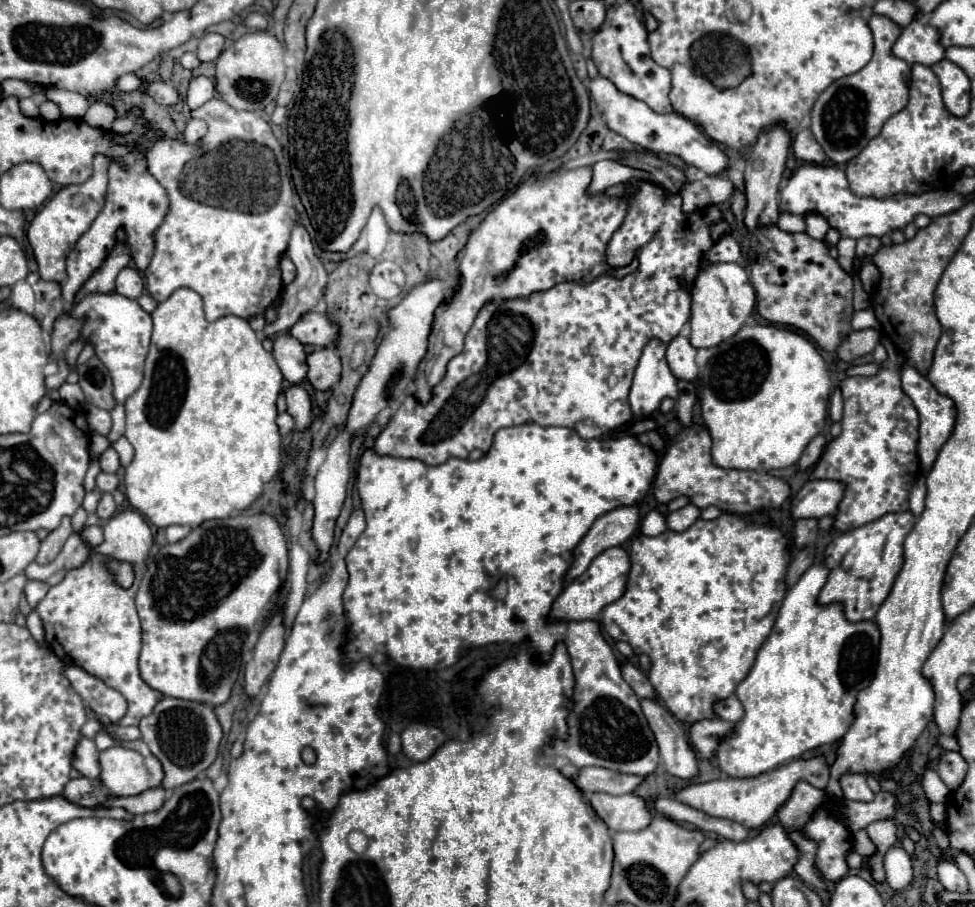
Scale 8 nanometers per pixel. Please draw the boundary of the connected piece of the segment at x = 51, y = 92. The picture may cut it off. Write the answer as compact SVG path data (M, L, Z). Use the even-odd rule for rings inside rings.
M49 88L45 92L45 98L53 100L55 104L59 104L63 118L83 118L87 108L89 108L89 98L81 96L79 92Z

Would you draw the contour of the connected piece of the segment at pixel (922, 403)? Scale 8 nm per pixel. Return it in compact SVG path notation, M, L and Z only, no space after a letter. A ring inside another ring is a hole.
M909 362L903 364L901 368L901 388L903 392L913 400L917 412L919 412L919 440L917 440L917 454L921 460L921 466L927 470L933 466L941 446L947 442L947 438L953 432L953 424L955 424L955 404L951 398L939 394L935 390L935 386L927 380L927 376L923 376L921 372L917 372L915 366L911 366Z

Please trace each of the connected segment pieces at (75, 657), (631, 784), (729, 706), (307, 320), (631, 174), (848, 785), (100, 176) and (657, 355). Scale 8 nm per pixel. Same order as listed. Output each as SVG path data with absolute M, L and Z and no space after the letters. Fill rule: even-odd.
M91 556L89 562L85 562L81 568L69 570L67 576L63 578L63 582L53 586L49 590L49 594L37 606L37 614L41 616L43 626L45 626L45 638L47 638L49 648L61 660L69 660L69 662L81 666L85 672L101 678L107 686L119 690L125 696L125 700L129 702L129 712L119 722L119 726L139 724L139 720L143 716L151 714L151 710L155 708L159 698L163 698L163 694L149 688L141 680L139 668L137 668L139 650L141 650L141 626L139 626L137 610L135 610L135 594L137 594L139 582L141 582L141 574L143 574L141 566L135 566L135 576L137 576L135 586L131 586L131 590L119 590L119 586L115 586L115 582L111 582L111 574L107 574L107 568L103 566L103 556Z
M587 766L575 778L575 784L583 792L607 792L607 794L627 794L633 792L643 782L643 776L621 774L615 770Z
M729 696L727 700L723 702L717 702L715 704L715 712L719 714L719 718L727 720L727 722L739 722L743 718L743 704L737 700L737 696Z
M311 312L311 314L303 314L303 318L291 328L291 336L295 336L301 344L327 348L337 344L339 326L327 314Z
M599 160L591 166L591 172L593 172L593 178L591 178L591 184L587 188L587 194L599 194L605 188L619 184L619 182L627 182L631 178L635 178L635 180L649 178L649 172L631 168L631 166L621 164L617 160Z
M846 773L839 780L843 798L845 800L859 800L859 802L871 802L875 794L871 792L869 786L865 786L865 776L863 774Z
M97 156L93 162L93 176L85 184L61 188L43 206L43 210L33 218L33 222L27 230L27 238L29 238L29 244L35 252L35 260L39 264L39 274L43 280L65 282L65 278L67 278L67 272L65 272L67 254L73 250L77 240L87 232L87 228L91 226L91 222L97 218L97 214L101 212L101 208L105 204L109 164L111 164L111 158Z
M653 338L635 368L629 402L635 418L649 418L663 398L677 398L677 378L671 374L665 360L665 344Z

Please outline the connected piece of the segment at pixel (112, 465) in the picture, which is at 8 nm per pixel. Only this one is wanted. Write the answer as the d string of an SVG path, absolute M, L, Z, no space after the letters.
M109 446L109 448L99 456L99 462L101 462L101 470L103 470L103 472L117 472L117 468L119 468L119 454L115 452L113 446Z

